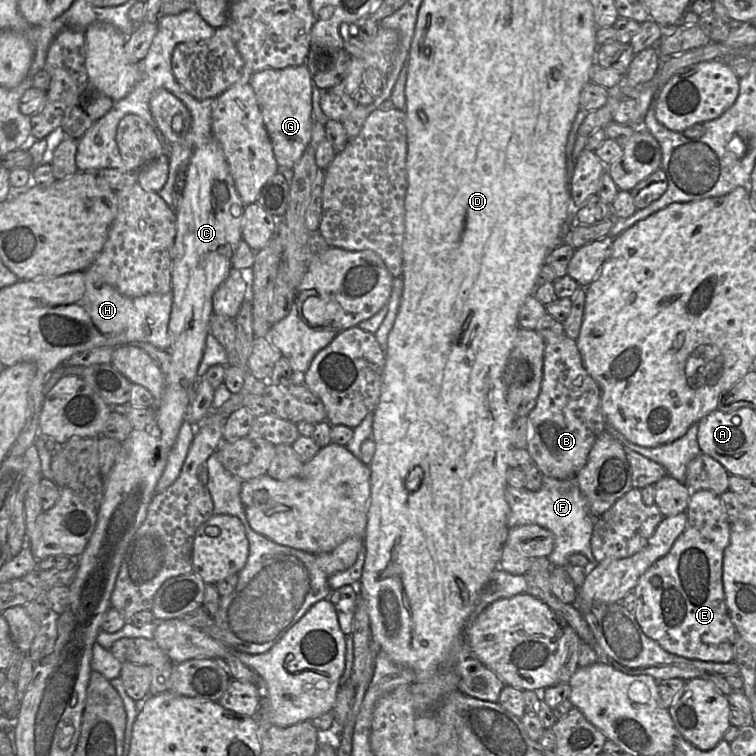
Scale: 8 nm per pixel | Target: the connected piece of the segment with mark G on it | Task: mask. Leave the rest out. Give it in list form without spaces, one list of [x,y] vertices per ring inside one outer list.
[[[307,65],[289,66],[283,69],[264,69],[254,72],[250,79],[265,128],[271,139],[273,153],[280,167],[293,168],[310,145],[312,125],[313,80]]]

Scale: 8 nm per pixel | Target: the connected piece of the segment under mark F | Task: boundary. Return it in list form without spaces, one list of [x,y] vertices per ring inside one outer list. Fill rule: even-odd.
[[[543,475],[542,486],[538,491],[530,491],[525,487],[515,489],[507,485],[505,498],[510,508],[508,528],[536,524],[550,530],[555,536],[555,543],[552,552],[548,556],[549,561],[554,566],[563,567],[578,590],[598,562],[591,550],[595,518],[589,511],[587,501],[580,491],[576,477],[558,480]],[[575,552],[584,554],[588,558],[589,563],[586,566],[569,564],[567,557]]]

